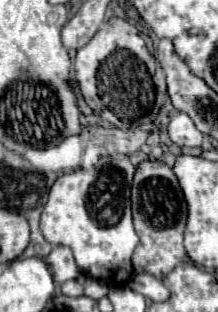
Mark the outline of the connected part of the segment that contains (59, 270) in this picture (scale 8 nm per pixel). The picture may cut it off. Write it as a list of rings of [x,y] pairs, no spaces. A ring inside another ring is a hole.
[[[55,247],[47,257],[45,257],[47,265],[51,265],[51,271],[53,271],[53,277],[55,277],[55,283],[65,283],[69,279],[77,279],[81,277],[81,269],[77,267],[75,259],[73,259],[73,253],[69,247]]]

